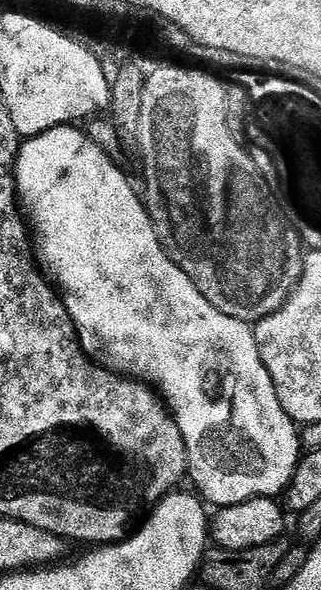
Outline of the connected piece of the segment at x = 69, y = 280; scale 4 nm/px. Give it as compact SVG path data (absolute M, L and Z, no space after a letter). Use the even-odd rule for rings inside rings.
M64 126L47 129L38 136L28 137L22 143L21 150L17 154L17 199L22 213L27 217L27 227L31 233L35 259L46 277L63 293L65 305L75 322L77 337L83 350L91 357L94 364L101 365L108 372L115 372L118 376L127 376L141 381L142 384L148 384L169 405L169 410L187 446L188 479L190 481L193 479L193 484L198 489L193 488L210 505L217 504L216 506L221 508L229 508L233 504L245 503L257 497L280 497L288 489L291 478L295 474L297 463L303 455L303 447L301 448L301 436L297 433L298 425L280 405L275 384L260 357L260 348L256 345L254 329L242 320L231 318L215 306L211 306L211 302L203 298L199 286L195 286L195 282L191 282L191 278L187 278L187 274L183 274L183 270L175 266L175 262L166 254L164 246L159 242L157 231L149 217L149 209L145 207L138 189L136 192L129 185L128 178L117 169L116 162L91 137L84 136L79 128Z

